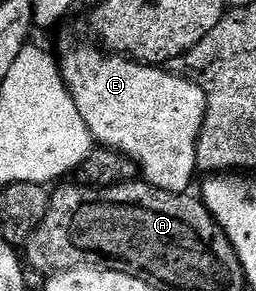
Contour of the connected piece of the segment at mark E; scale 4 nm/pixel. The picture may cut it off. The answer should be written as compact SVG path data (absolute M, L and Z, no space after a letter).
M77 44L59 56L63 82L71 98L75 98L75 106L79 106L79 114L83 114L83 120L87 122L94 141L100 147L112 148L135 161L144 183L154 184L168 192L188 193L193 175L199 172L197 143L207 110L205 91L194 80L164 67L141 64L138 60L106 54L100 47L97 48L89 44Z

